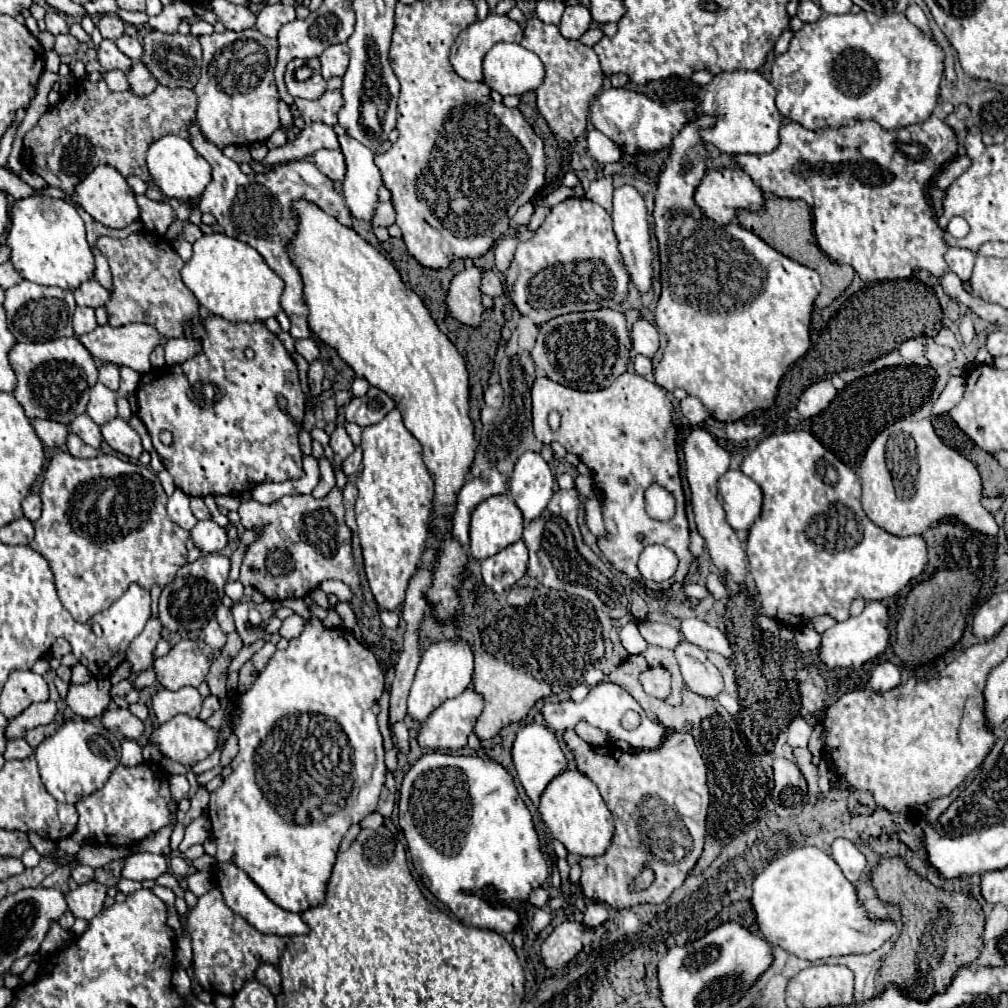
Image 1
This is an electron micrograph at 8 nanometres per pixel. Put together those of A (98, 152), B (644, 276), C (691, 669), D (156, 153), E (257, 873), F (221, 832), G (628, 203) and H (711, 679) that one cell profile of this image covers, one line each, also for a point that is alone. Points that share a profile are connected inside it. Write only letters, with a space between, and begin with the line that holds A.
A
B G
C H
D
E F

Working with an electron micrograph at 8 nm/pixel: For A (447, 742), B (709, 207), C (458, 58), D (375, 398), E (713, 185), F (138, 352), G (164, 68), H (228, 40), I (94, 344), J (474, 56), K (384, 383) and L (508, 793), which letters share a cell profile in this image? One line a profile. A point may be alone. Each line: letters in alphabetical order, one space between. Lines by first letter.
A
B E
C J
D
F I
G
H
K
L

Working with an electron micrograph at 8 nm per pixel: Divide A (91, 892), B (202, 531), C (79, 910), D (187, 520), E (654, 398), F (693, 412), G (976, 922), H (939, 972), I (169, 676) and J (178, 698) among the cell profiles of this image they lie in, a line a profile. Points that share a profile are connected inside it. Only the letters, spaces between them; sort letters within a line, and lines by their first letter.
A C
B
D
E
F
G H
I
J

